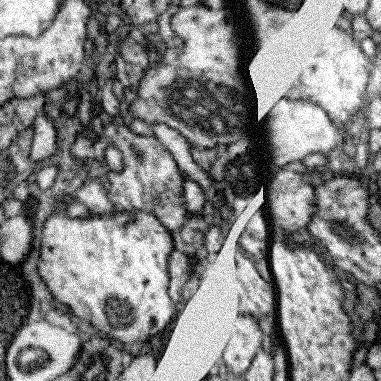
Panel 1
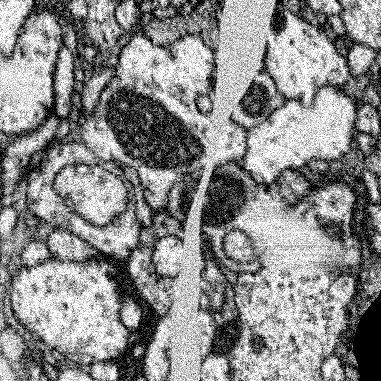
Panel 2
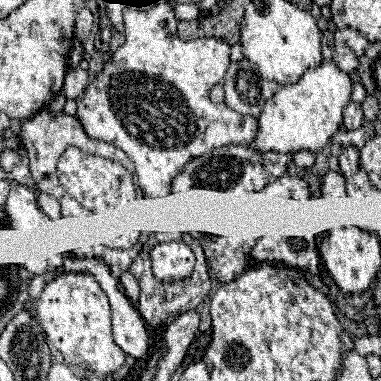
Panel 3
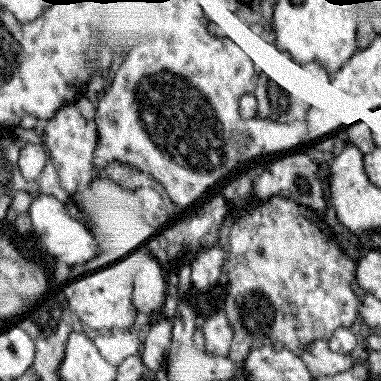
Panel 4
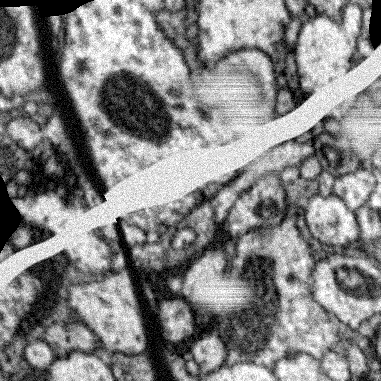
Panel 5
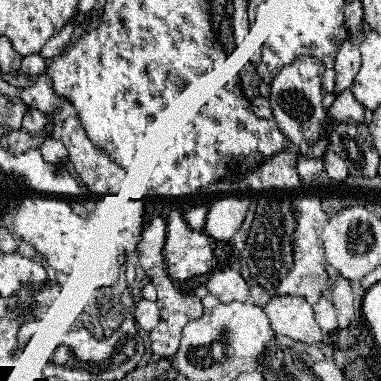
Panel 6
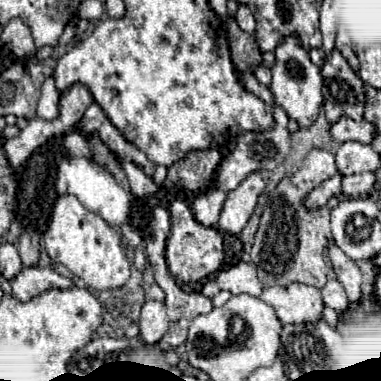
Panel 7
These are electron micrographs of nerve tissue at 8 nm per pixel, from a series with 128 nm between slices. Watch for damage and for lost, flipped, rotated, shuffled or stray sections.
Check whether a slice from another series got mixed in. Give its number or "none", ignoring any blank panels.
none

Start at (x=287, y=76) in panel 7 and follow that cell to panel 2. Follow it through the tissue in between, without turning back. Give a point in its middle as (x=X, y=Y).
(x=255, y=101)

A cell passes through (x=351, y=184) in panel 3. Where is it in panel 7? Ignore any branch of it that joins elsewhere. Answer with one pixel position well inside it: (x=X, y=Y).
(x=346, y=129)

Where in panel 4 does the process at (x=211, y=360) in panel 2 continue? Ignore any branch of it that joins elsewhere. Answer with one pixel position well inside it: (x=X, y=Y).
(x=218, y=333)

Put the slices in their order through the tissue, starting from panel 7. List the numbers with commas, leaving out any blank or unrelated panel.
7, 6, 5, 4, 3, 2, 1

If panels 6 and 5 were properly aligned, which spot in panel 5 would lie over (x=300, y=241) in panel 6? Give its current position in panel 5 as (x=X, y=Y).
(x=286, y=289)

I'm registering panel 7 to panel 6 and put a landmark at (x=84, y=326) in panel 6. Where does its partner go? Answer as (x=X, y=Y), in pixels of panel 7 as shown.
(x=97, y=334)

